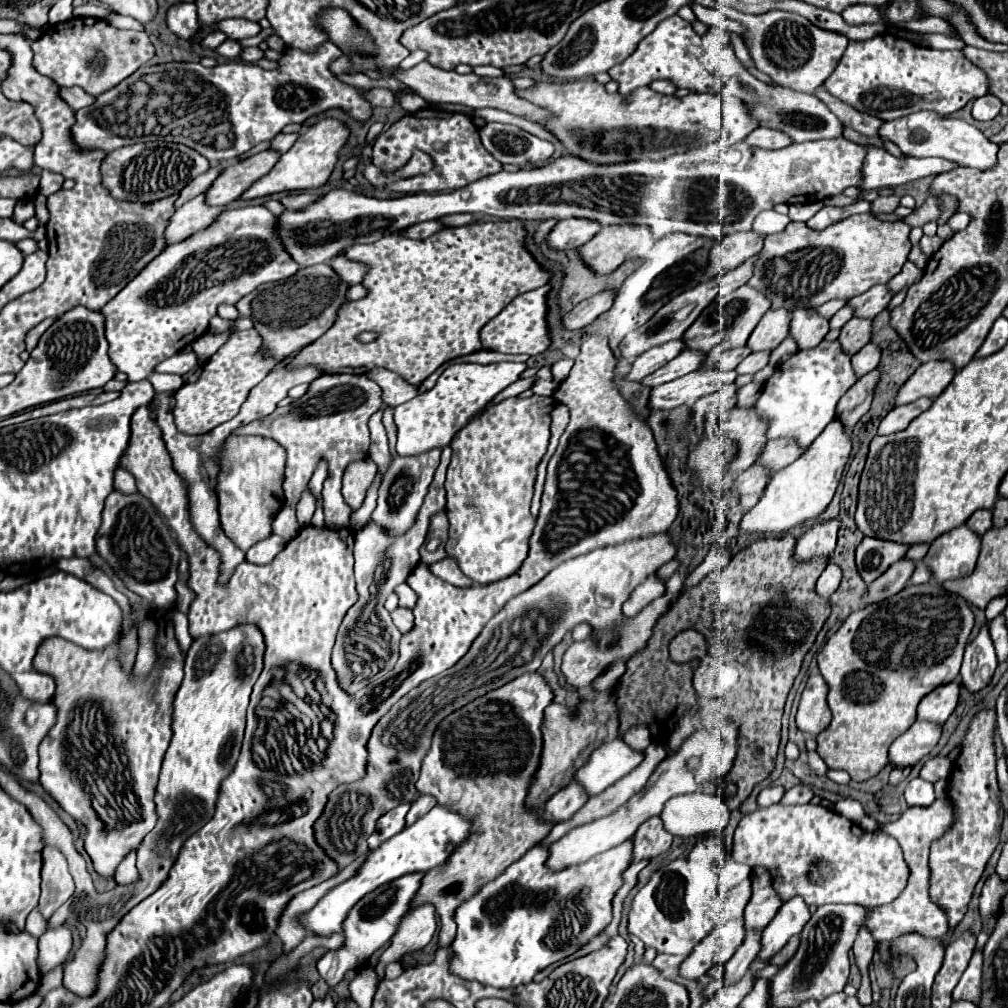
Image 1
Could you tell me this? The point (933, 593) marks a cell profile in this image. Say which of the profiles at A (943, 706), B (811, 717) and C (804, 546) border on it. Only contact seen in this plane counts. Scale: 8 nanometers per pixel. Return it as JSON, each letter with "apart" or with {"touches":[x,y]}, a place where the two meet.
{"A":{"touches":[931,691]},"B":{"touches":[826,700]},"C":"apart"}

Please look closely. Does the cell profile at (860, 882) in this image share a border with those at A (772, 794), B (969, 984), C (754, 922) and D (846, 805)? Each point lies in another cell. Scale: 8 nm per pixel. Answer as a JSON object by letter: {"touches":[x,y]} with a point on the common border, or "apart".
{"A":{"touches":[769,806]},"B":"apart","C":{"touches":[772,880]},"D":{"touches":[845,817]}}

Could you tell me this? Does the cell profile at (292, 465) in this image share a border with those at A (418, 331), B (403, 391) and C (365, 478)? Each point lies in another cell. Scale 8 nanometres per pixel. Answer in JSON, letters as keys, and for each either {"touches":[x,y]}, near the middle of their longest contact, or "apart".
{"A":{"touches":[343,372]},"B":{"touches":[377,385]},"C":{"touches":[341,482]}}

